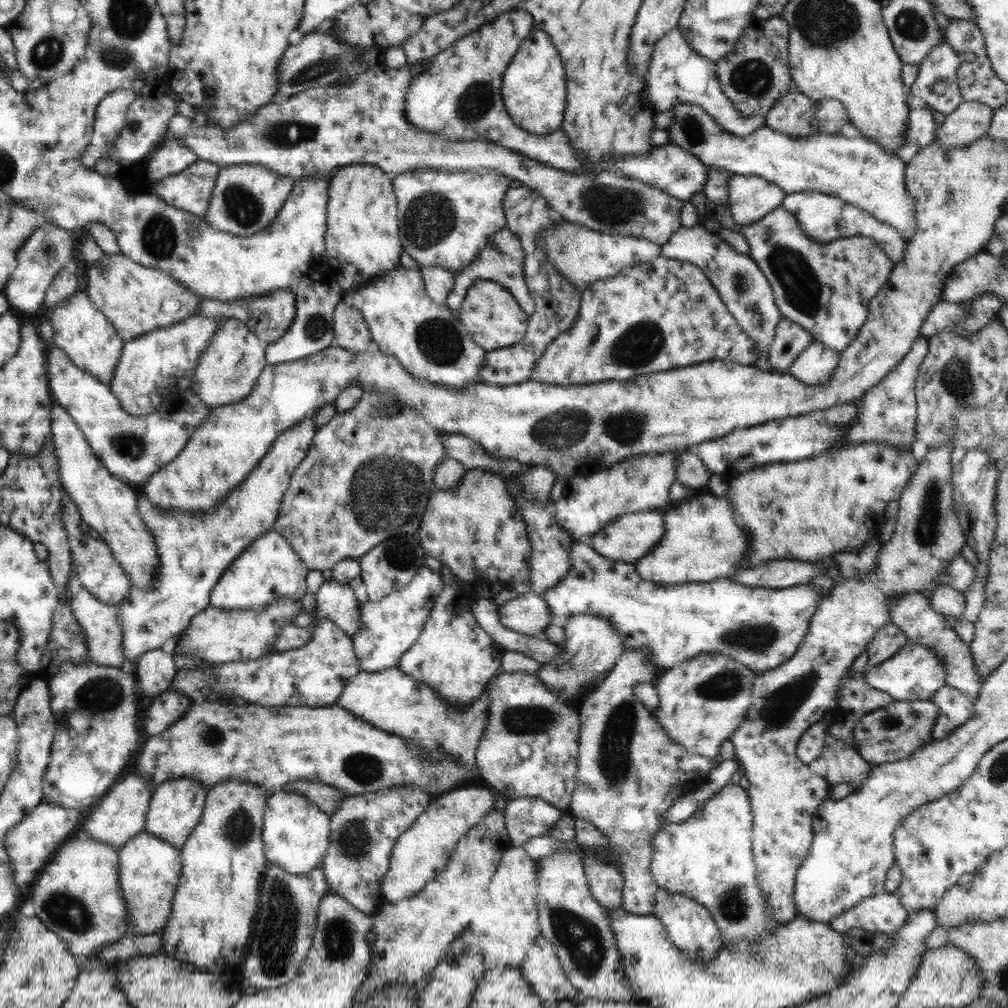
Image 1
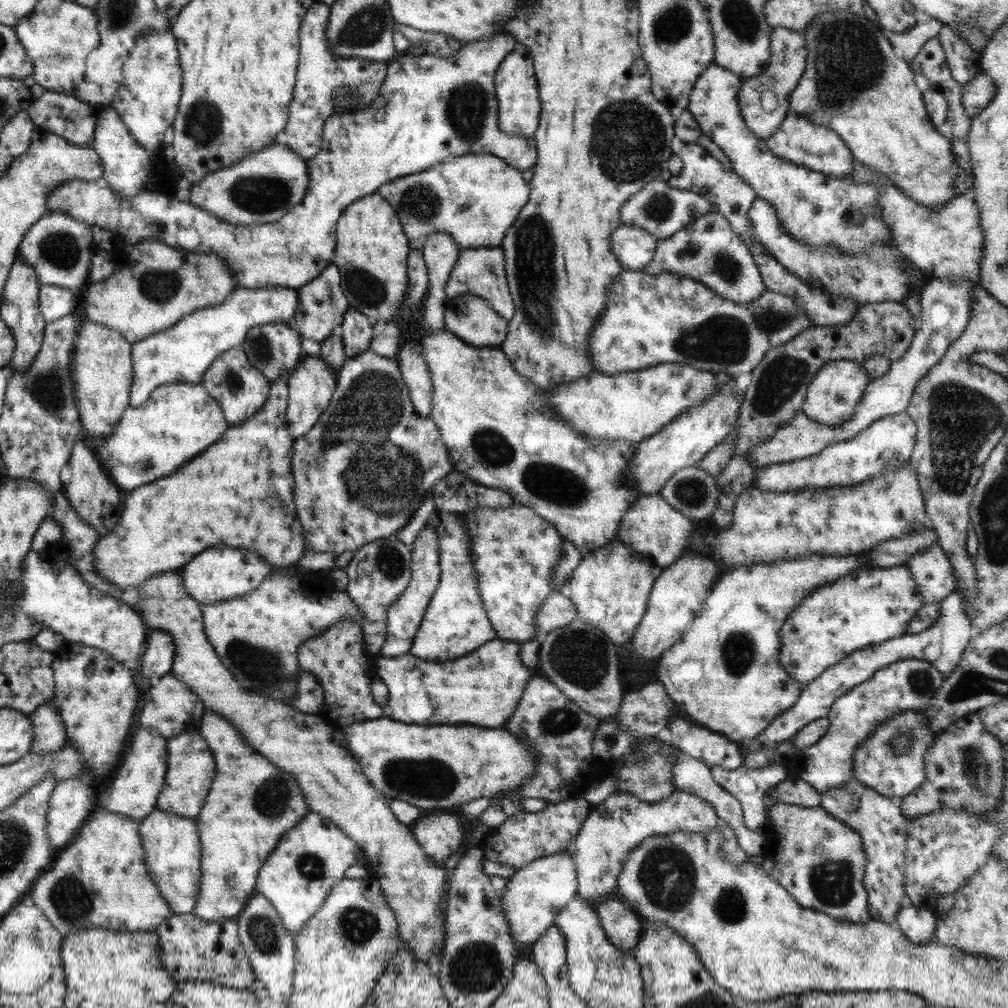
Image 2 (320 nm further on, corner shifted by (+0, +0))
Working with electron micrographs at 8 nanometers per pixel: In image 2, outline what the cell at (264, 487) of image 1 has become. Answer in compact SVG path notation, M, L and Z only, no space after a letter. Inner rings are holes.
M304 355L299 366L289 373L287 378L287 400L283 411L283 429L293 440L306 434L317 422L318 416L328 405L336 387L336 376L333 370L319 356Z

